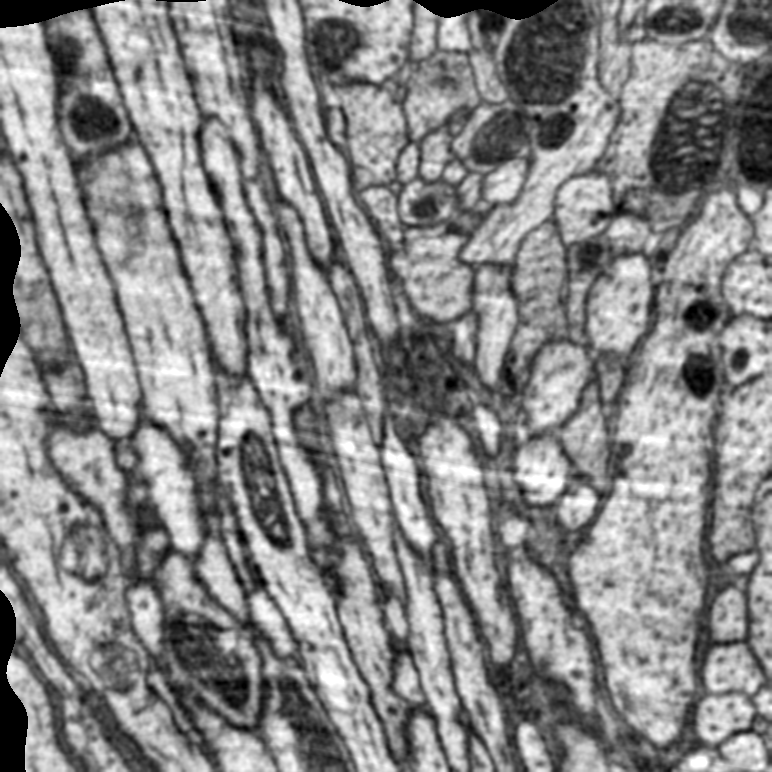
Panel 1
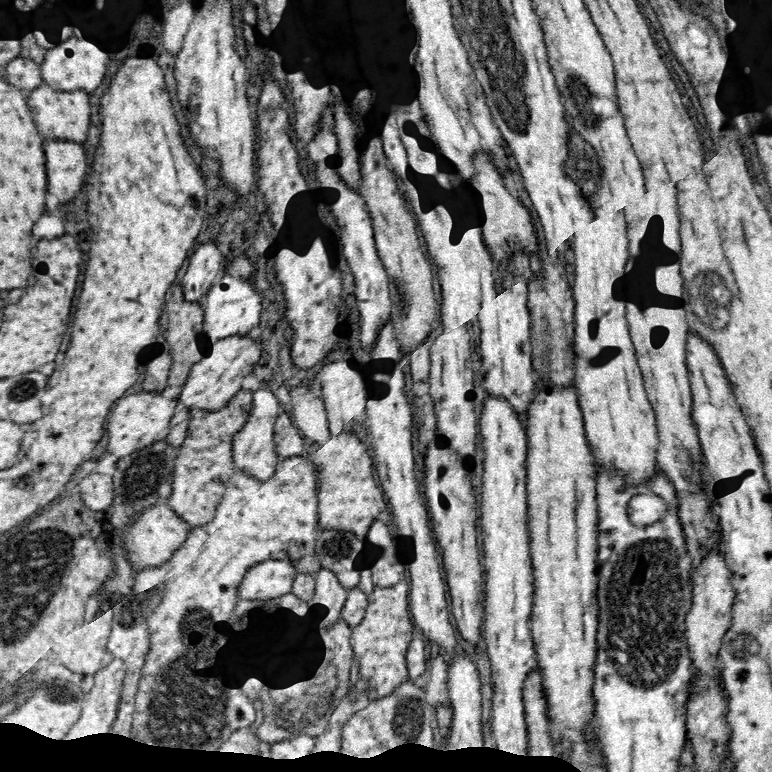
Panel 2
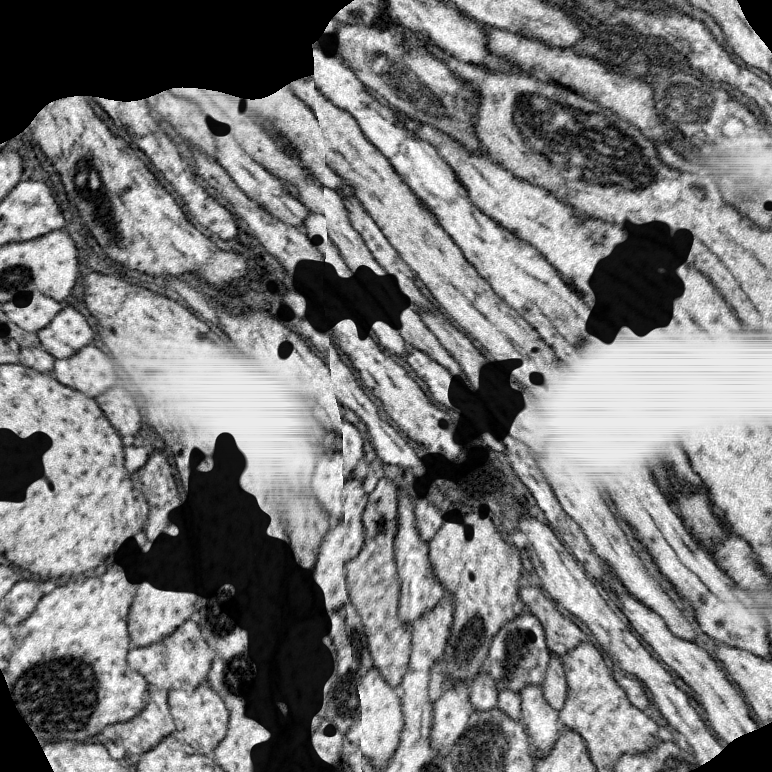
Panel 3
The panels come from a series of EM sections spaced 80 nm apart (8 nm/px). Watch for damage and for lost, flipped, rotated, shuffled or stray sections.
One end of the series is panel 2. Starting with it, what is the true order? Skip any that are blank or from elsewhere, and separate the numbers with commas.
2, 1, 3

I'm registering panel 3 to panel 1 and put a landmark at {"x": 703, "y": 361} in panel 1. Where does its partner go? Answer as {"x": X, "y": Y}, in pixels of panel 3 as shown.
{"x": 224, "y": 631}

